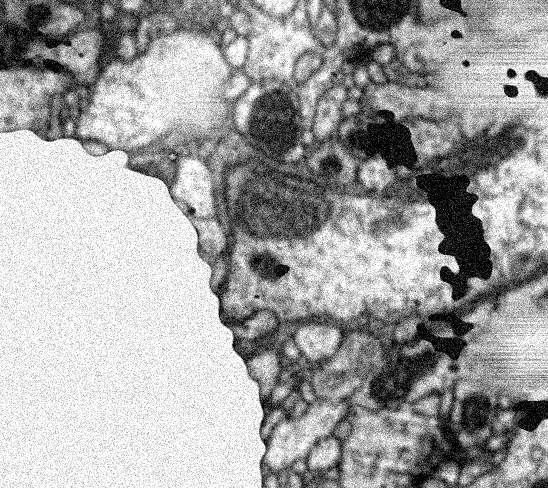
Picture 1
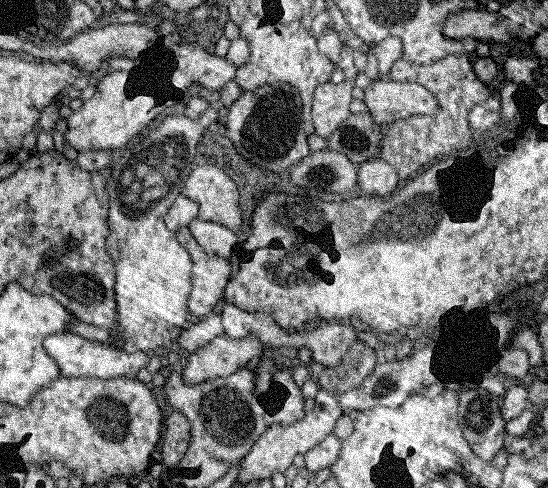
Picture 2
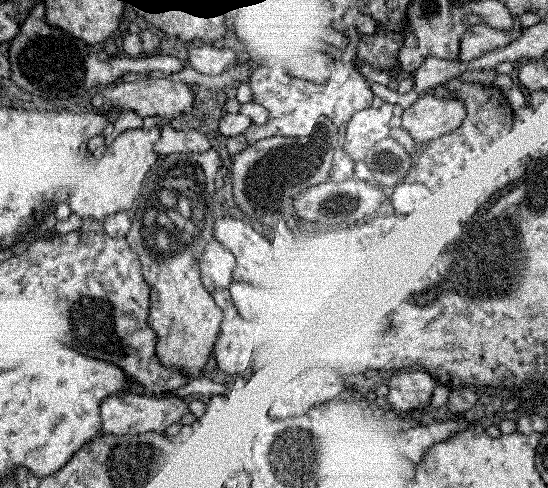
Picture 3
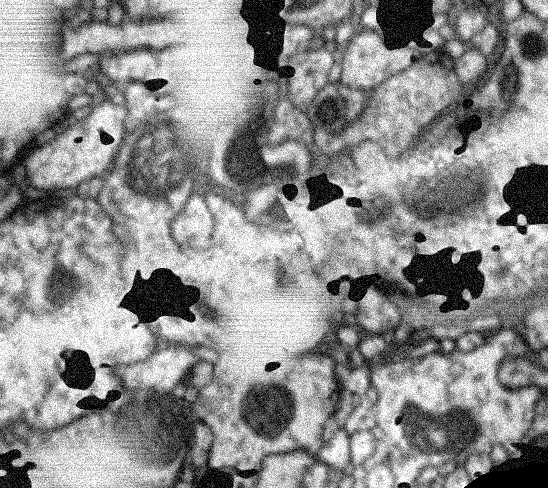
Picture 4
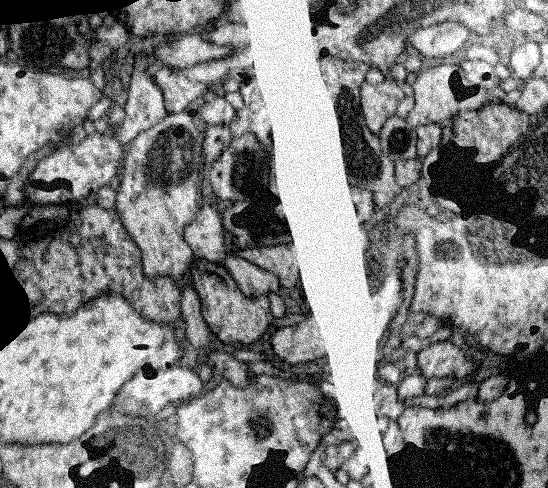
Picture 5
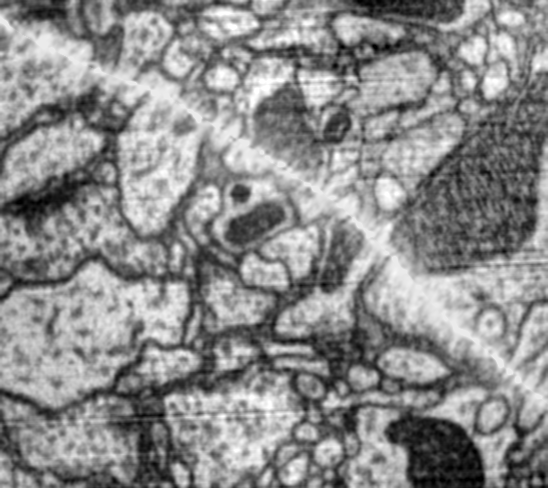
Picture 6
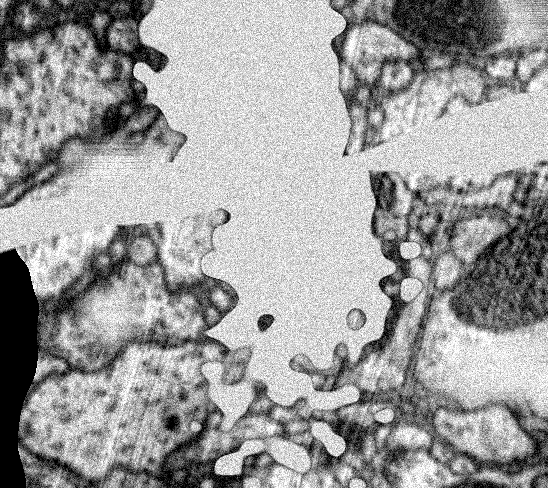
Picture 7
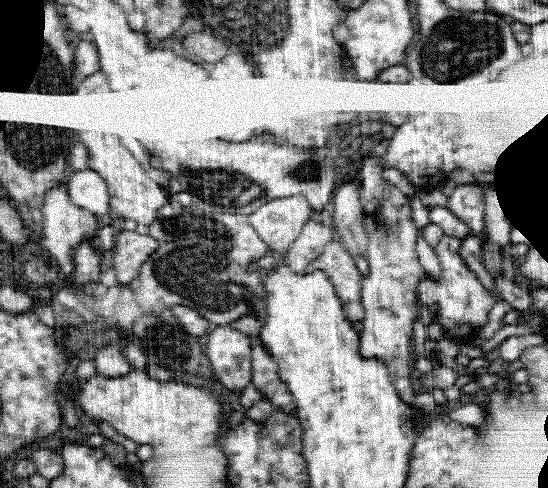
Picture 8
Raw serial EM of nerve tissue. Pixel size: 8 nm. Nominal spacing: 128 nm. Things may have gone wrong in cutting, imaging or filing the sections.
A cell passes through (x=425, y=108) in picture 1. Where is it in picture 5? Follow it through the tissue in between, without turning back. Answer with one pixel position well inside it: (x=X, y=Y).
(x=439, y=94)

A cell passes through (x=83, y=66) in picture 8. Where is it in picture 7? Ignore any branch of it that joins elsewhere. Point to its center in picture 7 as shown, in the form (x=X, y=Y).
(x=502, y=68)

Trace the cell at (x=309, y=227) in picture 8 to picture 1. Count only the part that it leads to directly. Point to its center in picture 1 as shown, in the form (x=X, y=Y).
(x=208, y=234)

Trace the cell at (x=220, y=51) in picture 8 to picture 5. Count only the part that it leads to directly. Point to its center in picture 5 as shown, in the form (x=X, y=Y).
(x=480, y=139)

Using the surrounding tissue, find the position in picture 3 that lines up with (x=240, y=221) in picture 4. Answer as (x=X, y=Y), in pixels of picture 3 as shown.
(x=264, y=258)

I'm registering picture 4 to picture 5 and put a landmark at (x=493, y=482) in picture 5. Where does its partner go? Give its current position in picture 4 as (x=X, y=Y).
(x=469, y=434)

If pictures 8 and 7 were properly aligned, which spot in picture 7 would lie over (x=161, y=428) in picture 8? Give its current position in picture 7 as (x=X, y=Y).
(x=161, y=147)

